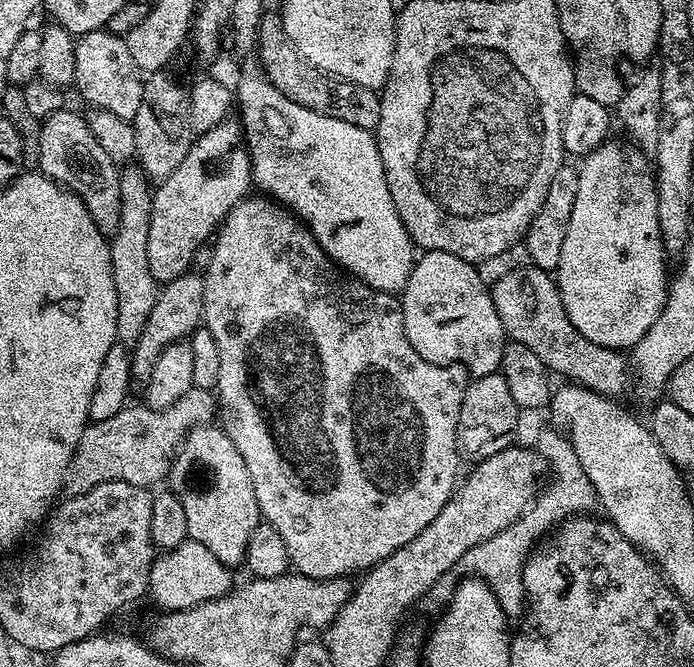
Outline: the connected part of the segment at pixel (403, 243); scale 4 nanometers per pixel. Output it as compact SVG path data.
M252 60L240 68L234 100L238 108L240 104L238 123L248 149L253 185L307 224L328 259L347 275L379 292L396 294L403 290L412 272L414 245L398 218L394 198L390 198L375 135L367 128L350 126L350 122L341 122L339 118L326 118L326 114L314 114L314 110L290 102L286 94L270 83L265 69Z

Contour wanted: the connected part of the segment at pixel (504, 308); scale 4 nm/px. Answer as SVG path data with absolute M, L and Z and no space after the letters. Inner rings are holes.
M525 266L513 272L504 272L491 285L492 301L504 327L504 335L511 343L534 350L547 366L549 373L556 372L565 381L579 384L600 396L620 398L630 388L630 360L623 351L598 346L578 334L574 322L562 306L562 294L555 279L540 268Z

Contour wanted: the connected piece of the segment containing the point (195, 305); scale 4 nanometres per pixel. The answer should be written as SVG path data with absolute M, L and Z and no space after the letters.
M189 270L163 285L154 302L154 310L150 310L150 318L146 318L146 326L142 326L142 334L130 348L133 381L140 386L147 384L154 371L154 362L158 362L158 354L162 354L166 346L187 341L201 327L203 315L204 277L199 271Z

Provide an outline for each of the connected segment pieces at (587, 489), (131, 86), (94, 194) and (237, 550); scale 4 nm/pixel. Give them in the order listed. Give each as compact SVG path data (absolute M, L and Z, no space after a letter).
M549 428L542 431L536 442L537 452L546 460L552 480L533 501L533 505L515 520L506 530L499 531L493 538L484 539L478 545L471 547L462 556L455 566L455 573L460 576L475 576L486 581L494 596L498 598L504 615L509 619L519 619L526 610L526 597L524 595L524 564L531 550L548 530L555 529L565 520L583 515L592 510L597 503L593 484L582 470L578 456L574 453L571 440L561 431Z
M107 30L87 32L85 36L76 40L74 66L74 88L75 91L80 91L85 105L108 110L110 114L116 114L118 118L126 121L131 121L132 116L138 114L144 82L139 66L134 62L134 58L130 58L128 45L121 37Z
M62 107L42 120L38 138L39 171L73 192L94 218L98 230L111 234L116 231L120 213L120 174L117 161L106 154L102 146L98 146L98 138L90 134L87 119L81 113L79 116L76 112L68 111L67 107Z
M204 424L190 429L172 458L166 484L186 509L189 537L202 542L229 570L239 569L244 562L246 542L250 542L250 534L254 534L262 517L258 498L254 498L250 470L246 470L238 446L230 442L223 427Z

